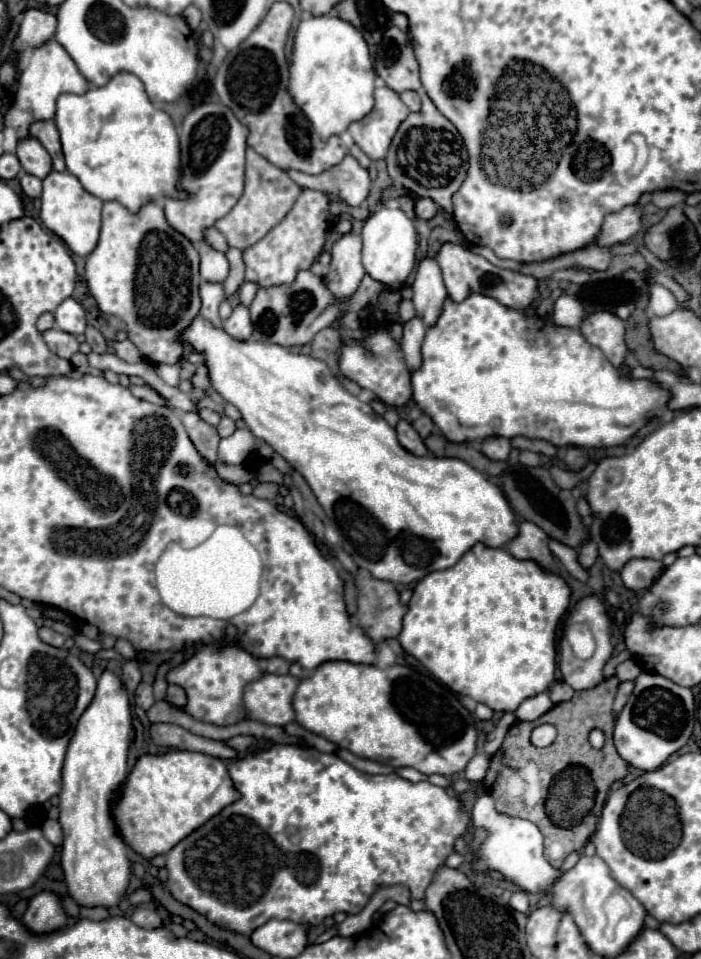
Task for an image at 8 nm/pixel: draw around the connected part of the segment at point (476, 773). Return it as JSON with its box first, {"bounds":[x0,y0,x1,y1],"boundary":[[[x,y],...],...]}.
{"bounds":[461,752,491,782],"boundary":[[[485,752],[479,754],[479,756],[475,756],[475,758],[469,762],[469,766],[465,768],[465,772],[461,774],[461,778],[463,778],[463,780],[471,780],[471,782],[483,780],[483,774],[487,774],[489,762],[491,762],[491,756],[485,754]]]}

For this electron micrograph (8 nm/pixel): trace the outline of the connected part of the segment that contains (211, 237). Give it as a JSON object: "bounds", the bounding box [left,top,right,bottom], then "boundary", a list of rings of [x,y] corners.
{"bounds":[205,228,229,252],"boundary":[[[209,228],[209,230],[205,230],[205,242],[207,244],[211,244],[215,250],[219,250],[219,252],[227,252],[229,250],[229,246],[227,246],[227,240],[223,238],[223,234],[219,232],[219,230],[215,230],[215,228]]]}

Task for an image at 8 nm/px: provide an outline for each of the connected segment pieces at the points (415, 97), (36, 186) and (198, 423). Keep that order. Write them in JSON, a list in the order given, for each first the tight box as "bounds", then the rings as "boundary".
[{"bounds":[401,92,421,112],"boundary":[[[403,92],[403,94],[401,94],[401,100],[405,102],[405,106],[407,106],[411,112],[419,112],[421,100],[419,100],[419,94],[417,94],[417,92]]]},{"bounds":[21,174,41,198],"boundary":[[[23,174],[21,176],[21,188],[29,198],[37,198],[41,196],[41,180],[31,176],[31,174]]]},{"bounds":[183,412,219,466],"boundary":[[[189,412],[189,414],[183,414],[183,426],[193,442],[193,446],[197,448],[197,452],[209,462],[215,466],[217,462],[217,444],[219,444],[219,434],[217,434],[217,428],[203,422],[199,418],[197,412]]]}]

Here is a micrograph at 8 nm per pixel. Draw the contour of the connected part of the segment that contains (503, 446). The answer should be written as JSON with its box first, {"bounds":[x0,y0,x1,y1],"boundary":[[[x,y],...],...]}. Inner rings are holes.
{"bounds":[481,438,511,462],"boundary":[[[489,438],[481,442],[481,452],[495,462],[505,462],[509,452],[511,452],[511,444],[507,438]]]}

